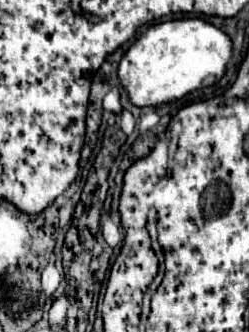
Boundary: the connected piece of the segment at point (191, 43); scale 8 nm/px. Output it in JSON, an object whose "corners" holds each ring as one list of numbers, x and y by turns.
{"corners":[[187,17,163,21,151,25,123,55,119,63,119,81,133,105,155,107,177,101,195,89,219,81,231,61,231,53,231,37,203,19]]}

